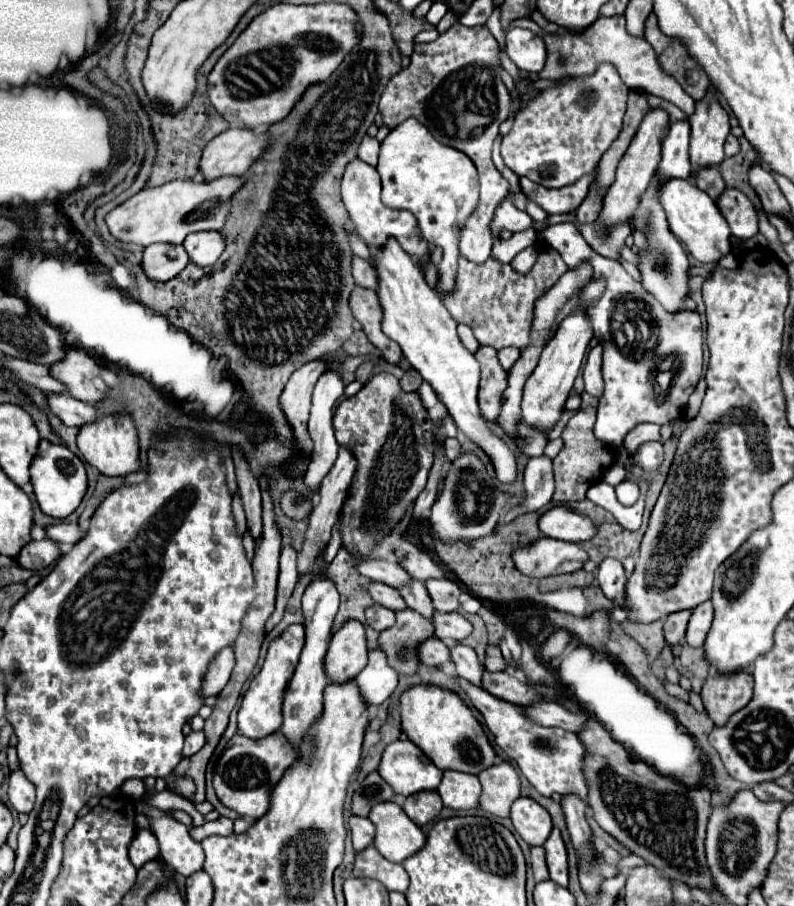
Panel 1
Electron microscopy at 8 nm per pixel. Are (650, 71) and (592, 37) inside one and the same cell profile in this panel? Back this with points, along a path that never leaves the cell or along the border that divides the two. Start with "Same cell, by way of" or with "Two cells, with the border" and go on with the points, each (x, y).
Same cell, by way of (619, 57)

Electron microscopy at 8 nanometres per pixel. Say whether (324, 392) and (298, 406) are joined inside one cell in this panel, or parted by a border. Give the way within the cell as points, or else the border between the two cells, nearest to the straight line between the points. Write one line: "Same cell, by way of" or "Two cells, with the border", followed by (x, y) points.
Two cells, with the border (303, 478), (311, 459), (312, 449), (314, 448), (308, 431), (312, 395), (319, 378), (331, 369)

